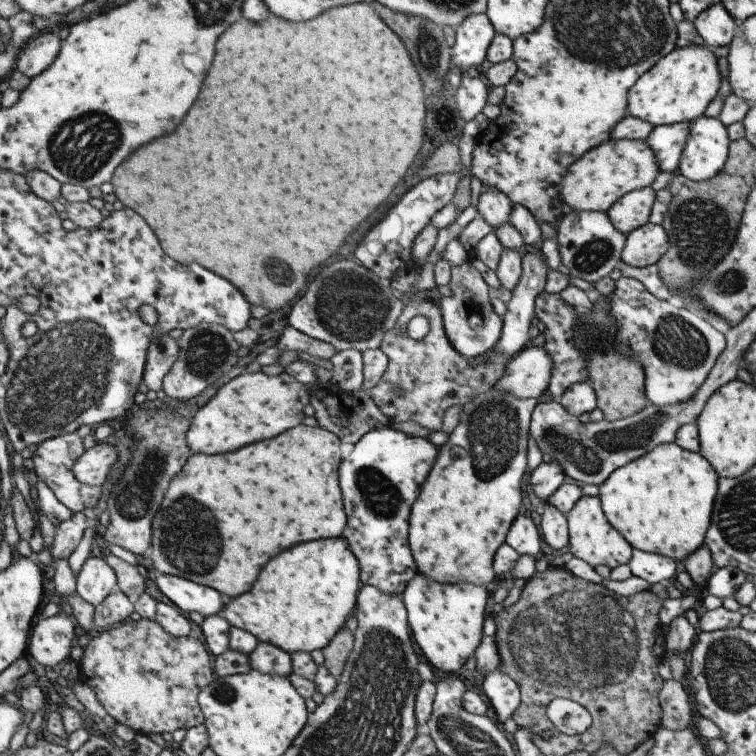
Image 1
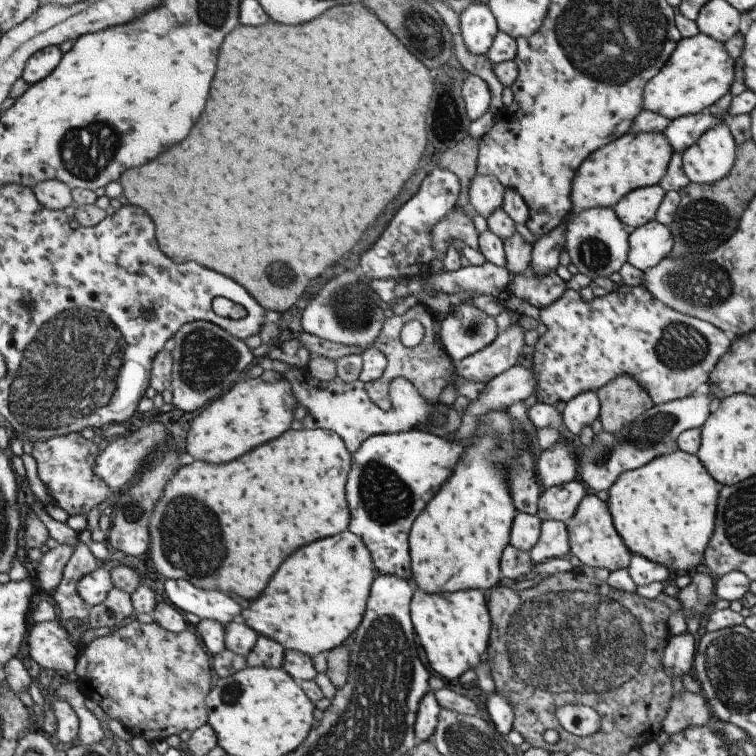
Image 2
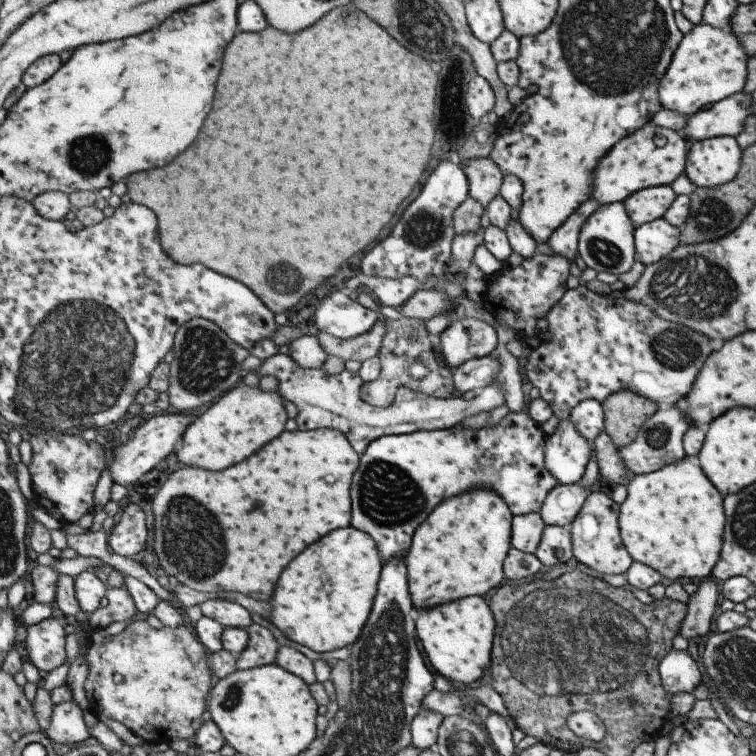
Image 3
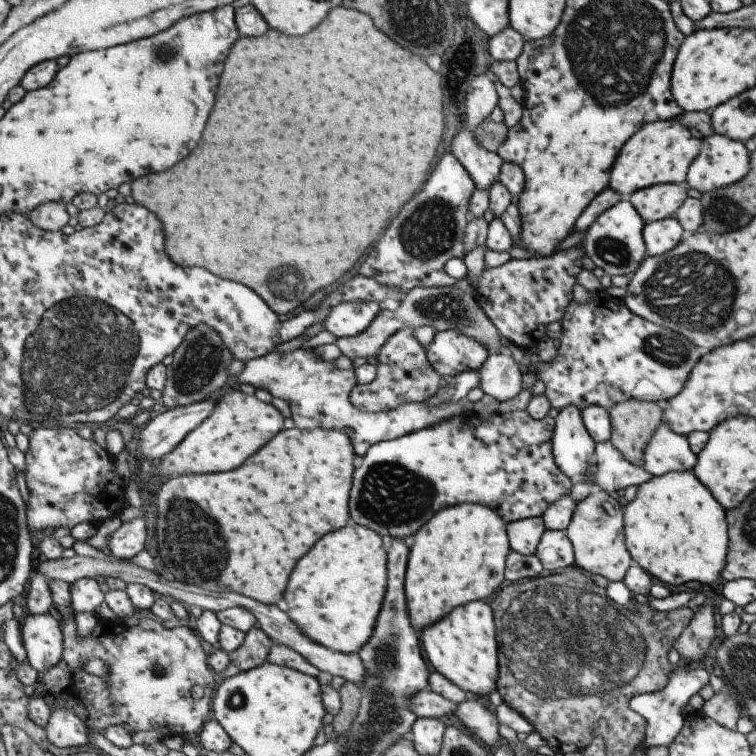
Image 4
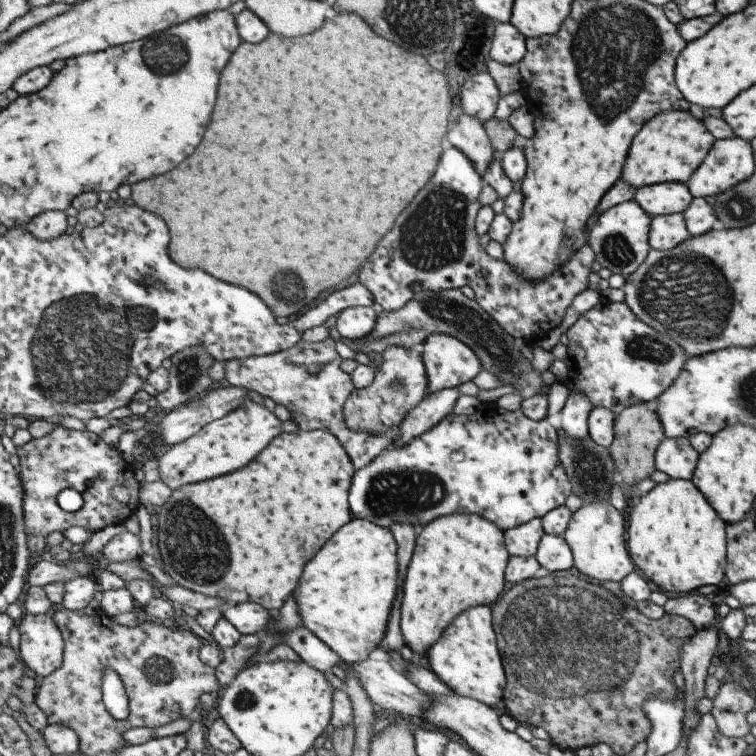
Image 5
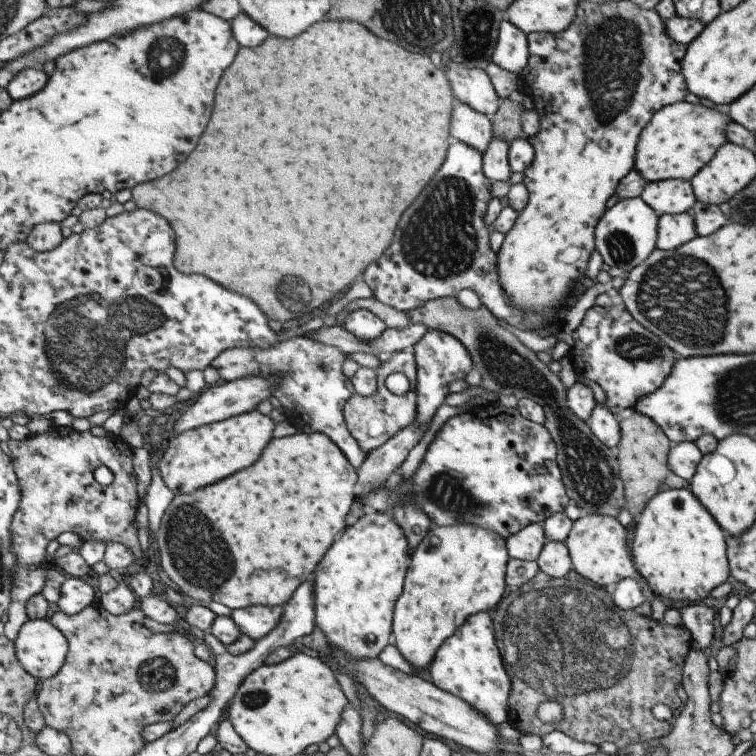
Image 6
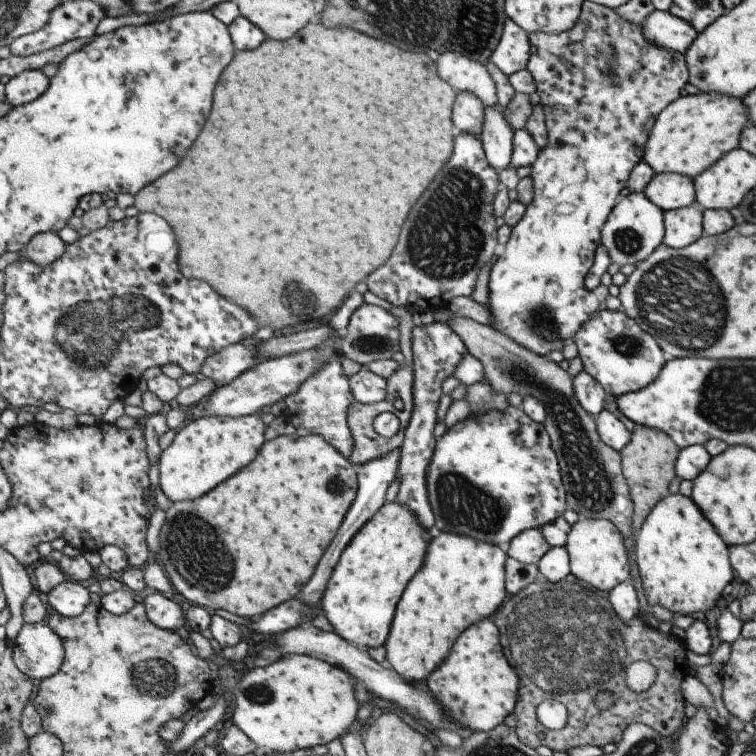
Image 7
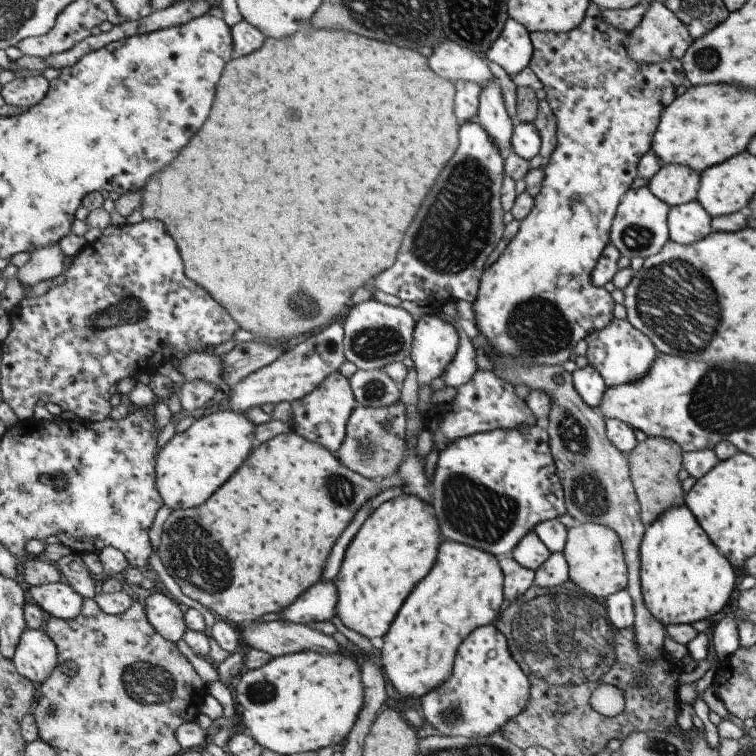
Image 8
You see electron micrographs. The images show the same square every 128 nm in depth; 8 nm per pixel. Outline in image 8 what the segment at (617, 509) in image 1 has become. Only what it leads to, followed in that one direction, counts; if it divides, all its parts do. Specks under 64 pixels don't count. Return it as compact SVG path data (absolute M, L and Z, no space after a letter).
M684 505L664 511L653 523L645 526L639 552L642 600L649 613L663 626L688 624L717 614L728 602L735 589L735 572L732 565L711 543L697 520Z

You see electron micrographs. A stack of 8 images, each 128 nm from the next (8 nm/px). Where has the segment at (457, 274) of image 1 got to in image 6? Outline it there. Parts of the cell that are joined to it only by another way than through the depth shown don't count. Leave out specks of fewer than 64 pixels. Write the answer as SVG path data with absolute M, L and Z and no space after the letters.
M428 331L423 339L412 349L418 362L418 416L420 424L430 423L435 412L445 404L445 397L449 395L449 386L457 380L466 377L475 369L474 358L470 350L450 333L442 331Z

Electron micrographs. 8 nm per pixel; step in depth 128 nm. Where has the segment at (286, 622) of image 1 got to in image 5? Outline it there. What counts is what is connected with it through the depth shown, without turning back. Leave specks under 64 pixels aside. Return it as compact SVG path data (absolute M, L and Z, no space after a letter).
M354 518L307 564L307 570L293 594L299 604L303 625L333 652L337 652L347 666L369 660L371 652L381 648L387 636L391 612L394 611L395 600L398 599L399 588L402 587L398 552L399 544L391 528L375 524L374 521L365 518Z

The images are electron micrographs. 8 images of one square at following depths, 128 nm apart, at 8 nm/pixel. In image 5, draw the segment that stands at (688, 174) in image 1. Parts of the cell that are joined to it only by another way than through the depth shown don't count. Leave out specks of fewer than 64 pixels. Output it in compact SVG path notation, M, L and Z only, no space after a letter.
M739 137L715 139L703 162L695 168L685 184L692 197L718 196L722 192L729 191L735 184L747 180L753 171L754 162L748 141Z

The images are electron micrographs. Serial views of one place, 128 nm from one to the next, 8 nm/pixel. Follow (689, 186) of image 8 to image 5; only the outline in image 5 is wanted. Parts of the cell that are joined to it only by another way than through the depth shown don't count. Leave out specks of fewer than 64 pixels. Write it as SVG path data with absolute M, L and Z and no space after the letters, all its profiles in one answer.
M665 182L639 187L632 198L651 217L682 213L692 196L685 183Z

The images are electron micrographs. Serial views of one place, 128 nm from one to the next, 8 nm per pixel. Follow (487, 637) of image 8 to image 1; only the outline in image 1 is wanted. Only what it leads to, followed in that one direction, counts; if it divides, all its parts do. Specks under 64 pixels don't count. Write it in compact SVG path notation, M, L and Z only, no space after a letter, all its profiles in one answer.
M418 573L402 596L423 660L449 675L461 670L483 642L483 624L491 609L489 590L471 583L441 584Z

